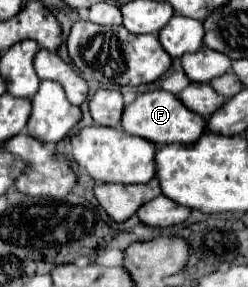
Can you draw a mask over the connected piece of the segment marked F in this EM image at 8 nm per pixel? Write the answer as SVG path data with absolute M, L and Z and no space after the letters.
M152 90L152 92L140 94L132 104L124 106L122 120L120 120L120 126L126 134L140 136L152 144L172 144L172 142L194 144L198 136L204 134L204 124L206 120L186 110L186 106L182 106L182 102L174 98L174 94L164 92L164 90Z

